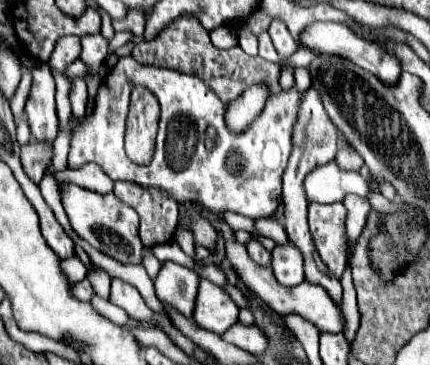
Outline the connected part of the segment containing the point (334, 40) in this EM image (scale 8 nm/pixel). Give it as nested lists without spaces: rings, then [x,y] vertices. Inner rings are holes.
[[[318,22],[312,24],[304,34],[302,34],[302,46],[316,50],[320,54],[336,54],[342,56],[346,60],[352,60],[356,66],[372,72],[374,76],[378,76],[378,80],[384,80],[386,84],[398,84],[400,80],[400,64],[398,60],[394,60],[394,56],[390,56],[378,42],[370,42],[360,38],[358,34],[354,34],[348,26],[344,24],[334,24],[334,22]]]

